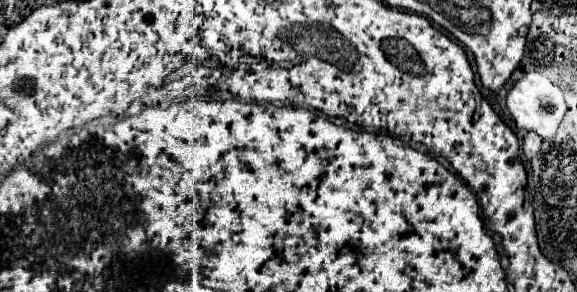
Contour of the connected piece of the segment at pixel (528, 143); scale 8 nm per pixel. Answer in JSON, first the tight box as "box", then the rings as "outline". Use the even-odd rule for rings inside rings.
{"box":[523,134,541,162],"outline":[[[525,134],[523,136],[523,154],[525,154],[525,158],[531,162],[537,156],[539,150],[541,150],[541,138],[537,134]]]}

